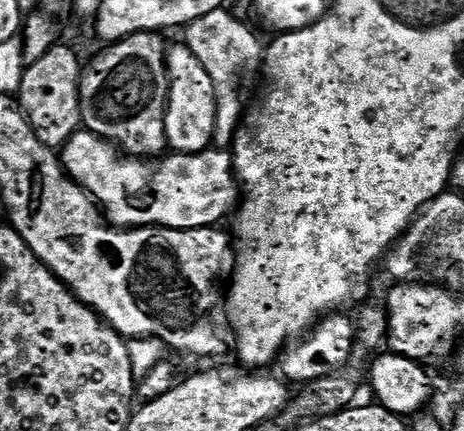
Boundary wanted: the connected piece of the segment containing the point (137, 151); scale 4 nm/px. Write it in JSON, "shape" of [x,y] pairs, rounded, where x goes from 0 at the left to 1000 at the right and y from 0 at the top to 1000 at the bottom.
{"shape":[[[295,77],[265,95],[250,95],[226,107],[228,114],[211,135],[177,172],[177,193],[172,200],[172,230],[177,232],[177,290],[192,299],[196,309],[205,309],[209,318],[222,318],[226,327],[235,327],[239,336],[256,348],[269,350],[284,367],[338,367],[341,353],[351,343],[360,343],[358,327],[358,232],[366,218],[366,165],[360,158],[360,97],[349,97],[351,88],[336,77]]]}

